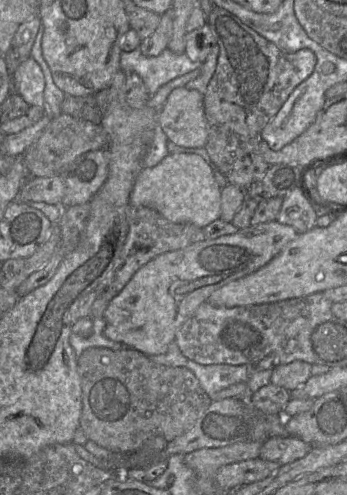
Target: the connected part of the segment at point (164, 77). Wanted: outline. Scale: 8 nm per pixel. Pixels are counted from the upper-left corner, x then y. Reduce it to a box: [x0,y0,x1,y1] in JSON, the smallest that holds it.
[120,48,202,96]

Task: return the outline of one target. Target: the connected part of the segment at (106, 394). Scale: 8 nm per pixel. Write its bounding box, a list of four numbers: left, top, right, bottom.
[77,347,214,454]

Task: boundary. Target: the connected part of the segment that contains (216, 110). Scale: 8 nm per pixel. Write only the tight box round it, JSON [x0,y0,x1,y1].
[204,6,316,191]

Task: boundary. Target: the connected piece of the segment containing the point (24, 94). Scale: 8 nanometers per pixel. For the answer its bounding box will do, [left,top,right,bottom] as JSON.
[12,57,46,109]

